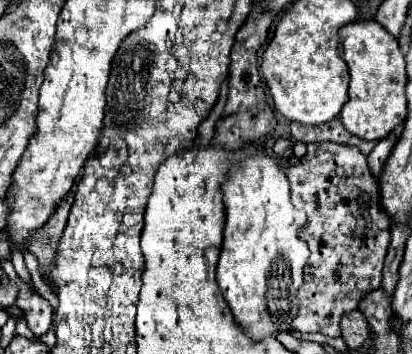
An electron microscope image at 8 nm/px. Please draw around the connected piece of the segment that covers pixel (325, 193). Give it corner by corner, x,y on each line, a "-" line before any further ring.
308,143
308,153
300,159
300,163
284,171
292,185
294,207
306,211
308,215
308,223
304,225
304,231
300,231
300,237
304,237
310,247
304,283
296,293
300,309
292,327
300,333
320,331
330,337
340,337
342,315
358,309
358,301
382,285
382,265
390,245
390,217
380,205
378,181
370,173
366,155
362,155
358,147
340,143

